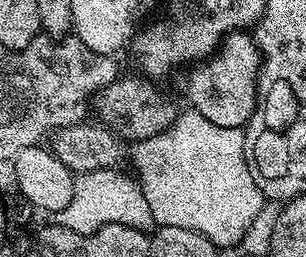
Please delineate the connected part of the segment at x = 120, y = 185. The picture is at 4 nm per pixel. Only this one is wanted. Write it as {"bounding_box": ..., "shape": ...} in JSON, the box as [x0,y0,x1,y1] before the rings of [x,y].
{"bounding_box":[56,168,155,236],"shape":[[[118,168],[92,170],[75,175],[72,202],[68,202],[64,210],[56,213],[56,224],[57,227],[67,228],[85,236],[90,236],[109,224],[132,226],[145,233],[155,227],[152,210],[148,207],[137,179],[133,175],[125,176]]]}

